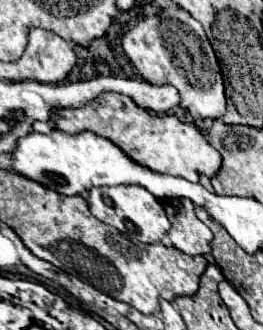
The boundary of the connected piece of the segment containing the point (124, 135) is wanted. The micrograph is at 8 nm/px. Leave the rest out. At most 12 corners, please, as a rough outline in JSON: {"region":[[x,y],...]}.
{"region":[[102,93],[64,109],[64,133],[94,131],[158,173],[215,176],[196,125]]}

